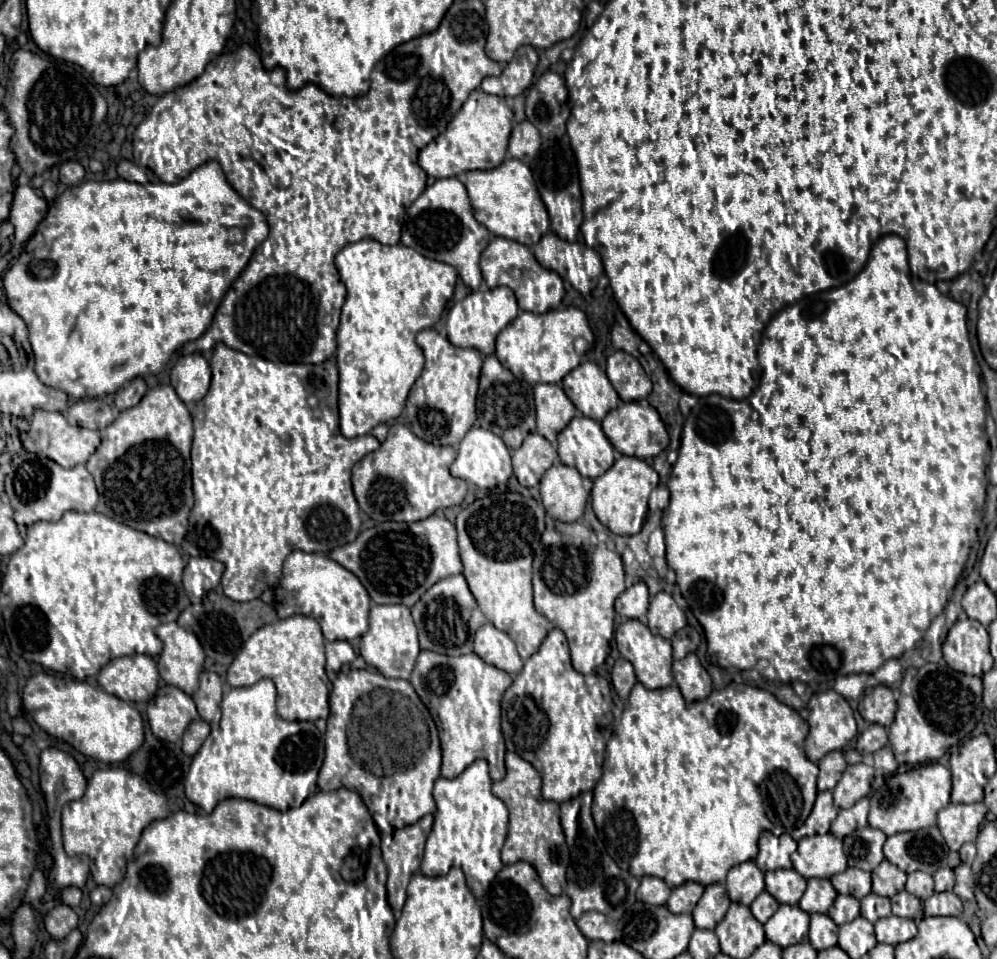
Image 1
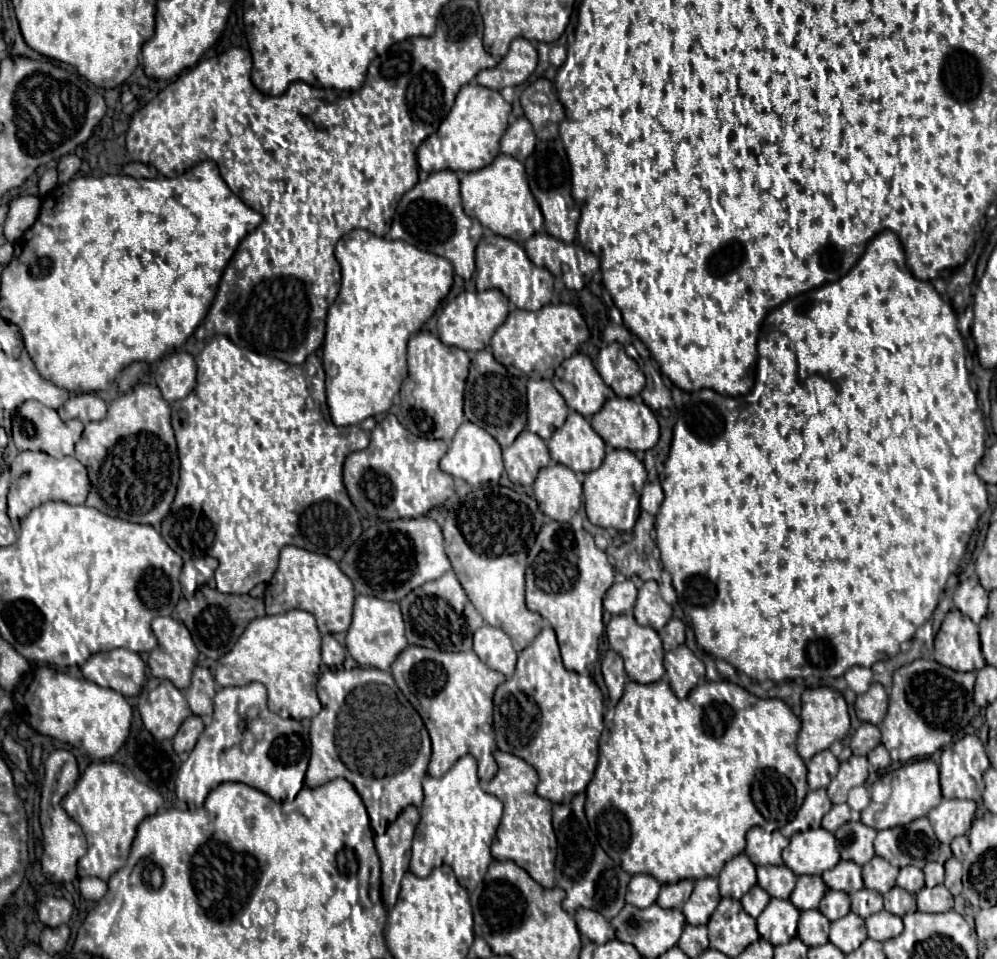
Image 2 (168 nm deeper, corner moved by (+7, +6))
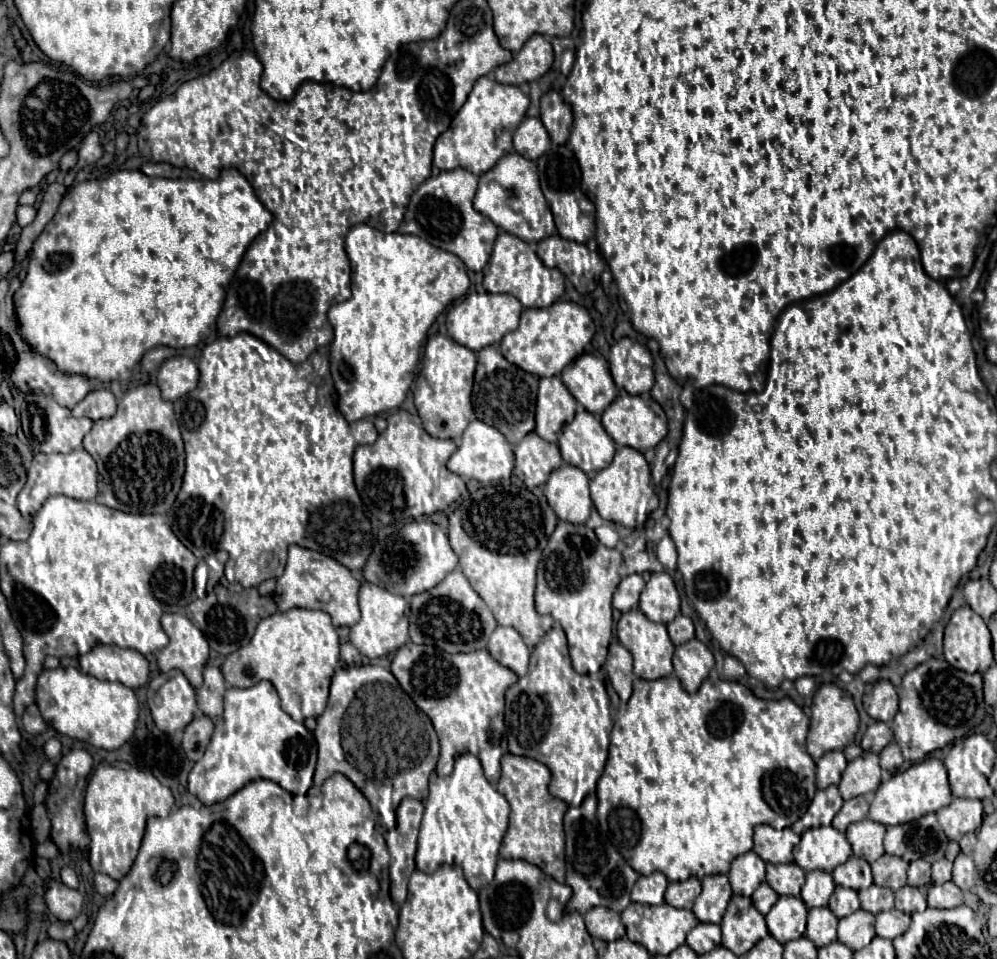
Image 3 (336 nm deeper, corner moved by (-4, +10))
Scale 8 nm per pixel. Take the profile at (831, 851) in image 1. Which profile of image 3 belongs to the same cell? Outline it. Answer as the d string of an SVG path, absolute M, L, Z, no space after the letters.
M819 826L801 834L801 842L793 848L793 856L805 872L831 872L851 856L851 846L843 832L833 826Z

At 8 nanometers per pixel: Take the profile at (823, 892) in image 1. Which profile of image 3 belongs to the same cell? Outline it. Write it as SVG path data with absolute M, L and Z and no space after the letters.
M813 870L813 872L807 872L807 882L801 888L801 900L809 908L827 906L833 890L835 890L833 876L823 870Z

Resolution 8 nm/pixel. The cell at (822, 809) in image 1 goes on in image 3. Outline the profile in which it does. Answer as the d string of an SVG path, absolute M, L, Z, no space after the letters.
M829 786L825 790L817 790L813 802L809 804L809 810L791 826L795 834L803 834L809 828L817 826L831 826L833 816L839 812L843 804L843 798L837 790L837 786Z

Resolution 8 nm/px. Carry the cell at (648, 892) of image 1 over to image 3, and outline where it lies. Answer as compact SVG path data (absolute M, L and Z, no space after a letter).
M653 872L649 876L639 876L639 880L633 886L631 902L641 902L641 904L661 904L663 894L667 888L669 880L661 872Z

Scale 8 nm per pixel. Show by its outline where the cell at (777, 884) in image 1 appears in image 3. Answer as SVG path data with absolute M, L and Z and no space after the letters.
M795 862L791 864L767 864L767 884L779 896L799 896L801 886L805 884L805 870Z

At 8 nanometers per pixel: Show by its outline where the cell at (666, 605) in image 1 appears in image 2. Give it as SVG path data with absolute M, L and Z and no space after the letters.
M654 580L644 582L644 586L638 590L634 616L640 626L650 626L654 630L664 628L672 618L672 606L664 602L658 584Z

